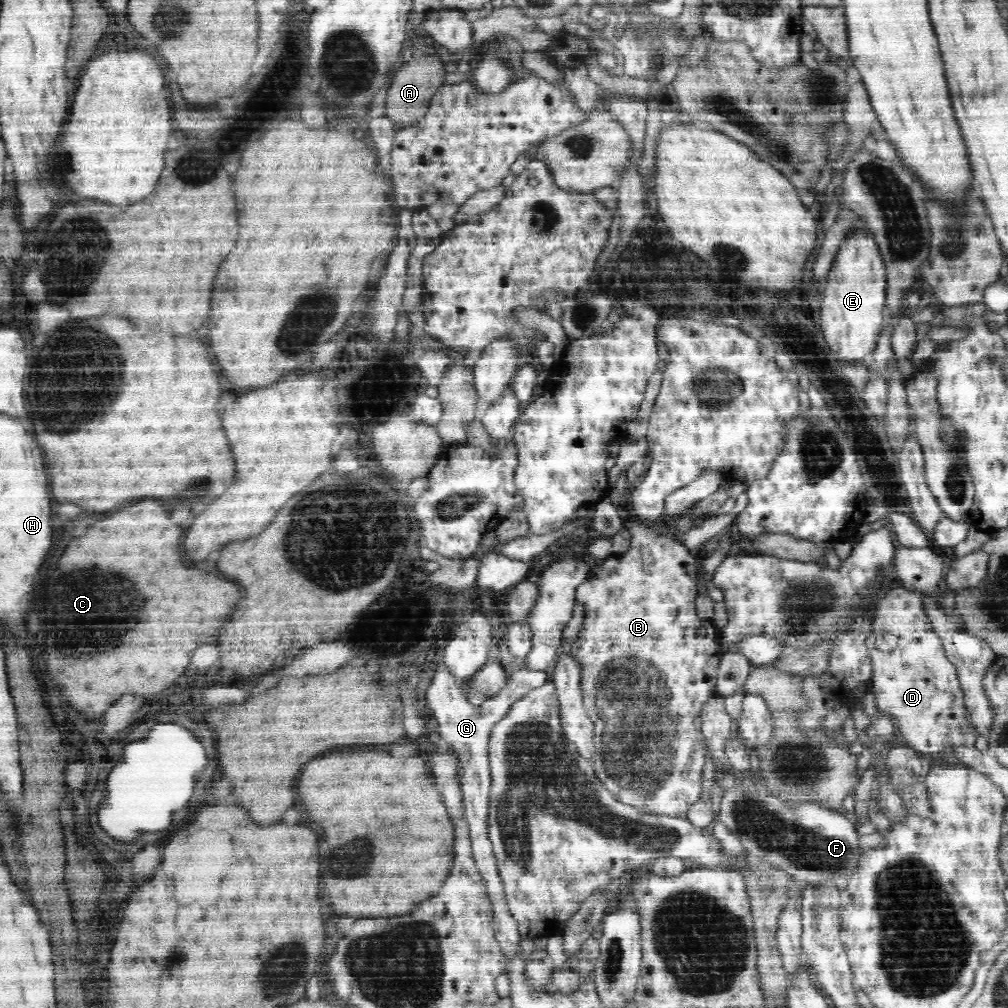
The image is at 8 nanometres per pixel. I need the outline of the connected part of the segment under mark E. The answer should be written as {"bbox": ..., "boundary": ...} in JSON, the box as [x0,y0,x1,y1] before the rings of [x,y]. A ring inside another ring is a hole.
{"bbox":[820,234,887,366],"boundary":[[[856,234],[848,240],[834,260],[830,276],[826,277],[826,290],[821,300],[820,332],[832,354],[844,366],[865,365],[878,348],[878,339],[884,328],[882,308],[887,302],[887,276],[885,262],[873,239]]]}

